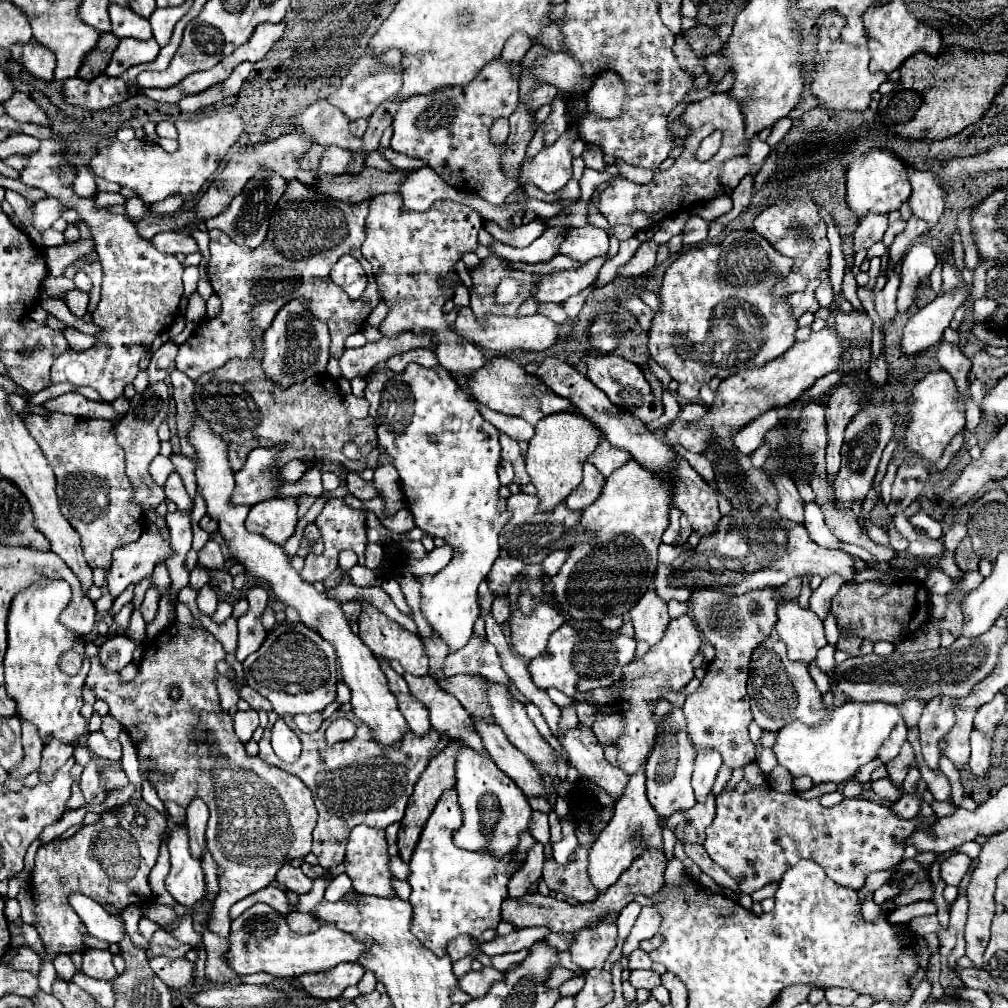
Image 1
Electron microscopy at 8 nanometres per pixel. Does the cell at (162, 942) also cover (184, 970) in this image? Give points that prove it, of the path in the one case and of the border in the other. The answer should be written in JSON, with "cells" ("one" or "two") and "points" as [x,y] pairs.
{"cells":"two","points":[[149,957],[155,958],[165,956],[175,959],[184,957]]}

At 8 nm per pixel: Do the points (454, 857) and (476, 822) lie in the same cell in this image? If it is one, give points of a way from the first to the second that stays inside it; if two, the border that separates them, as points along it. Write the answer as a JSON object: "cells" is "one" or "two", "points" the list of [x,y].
{"cells":"two","points":[[456,789],[458,802],[462,809],[463,824],[453,835],[455,843],[463,849],[471,851],[488,849],[497,857],[502,856]]}

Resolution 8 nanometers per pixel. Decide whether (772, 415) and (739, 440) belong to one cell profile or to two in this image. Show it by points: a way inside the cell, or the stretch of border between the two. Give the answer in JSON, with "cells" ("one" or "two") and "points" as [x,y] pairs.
{"cells":"one","points":[[755,428]]}

